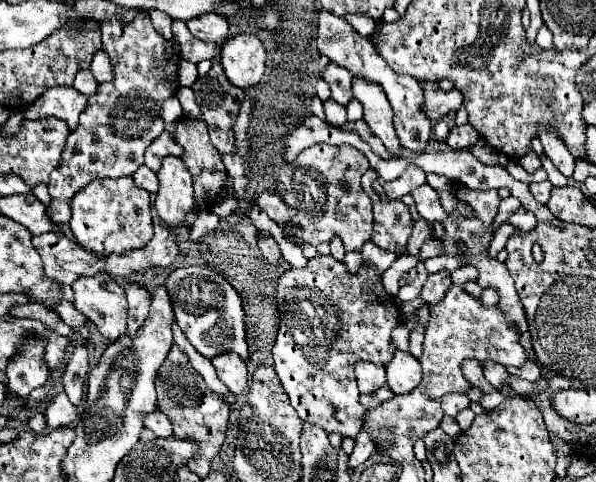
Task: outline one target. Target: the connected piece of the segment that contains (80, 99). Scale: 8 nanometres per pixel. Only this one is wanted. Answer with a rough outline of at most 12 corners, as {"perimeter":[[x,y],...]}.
{"perimeter":[[51,87],[33,101],[27,119],[61,117],[75,129],[87,97],[73,87]]}

